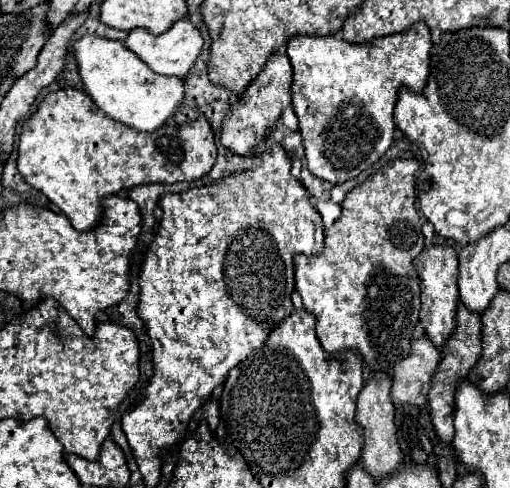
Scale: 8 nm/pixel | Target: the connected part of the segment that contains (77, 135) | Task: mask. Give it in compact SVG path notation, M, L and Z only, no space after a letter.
M65 87L49 93L41 101L39 109L23 123L17 169L29 185L41 191L53 205L59 207L63 215L67 215L75 229L89 231L101 221L101 197L115 195L143 183L195 181L209 173L209 169L215 165L215 157L217 147L213 141L213 131L203 117L185 125L165 123L153 133L143 133L111 121L107 115L101 113L101 109L95 107L93 99L85 91Z

